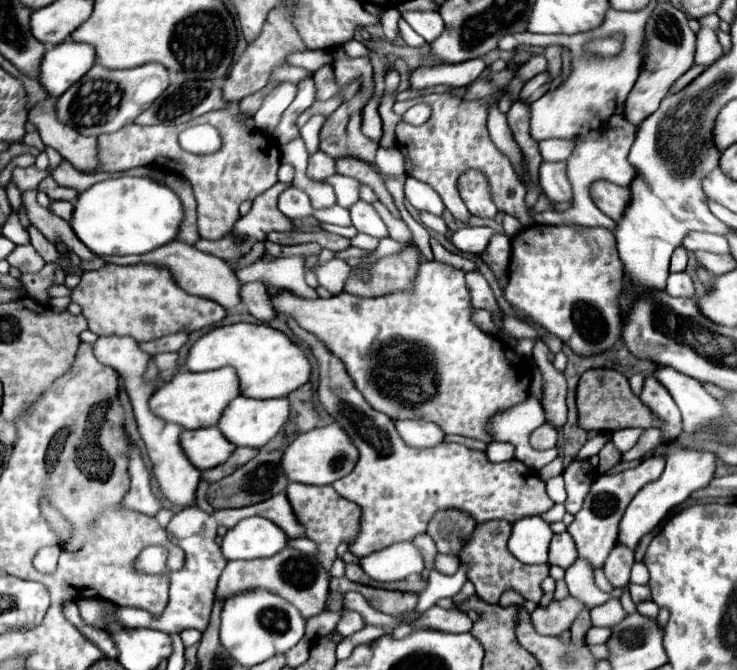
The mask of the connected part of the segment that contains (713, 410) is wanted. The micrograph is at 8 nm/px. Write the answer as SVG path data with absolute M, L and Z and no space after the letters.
M661 366L655 378L669 390L673 400L677 402L683 414L683 430L695 432L705 426L707 420L721 416L719 402L707 394L701 382L695 378L683 376L681 372L673 370L671 366Z

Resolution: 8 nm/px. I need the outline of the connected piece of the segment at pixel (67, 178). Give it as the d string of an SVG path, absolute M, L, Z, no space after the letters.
M63 160L57 168L53 168L51 176L53 176L53 180L55 180L59 186L69 186L69 188L75 188L77 192L83 192L85 188L93 186L95 182L101 182L101 180L109 178L109 174L107 174L107 172L83 174L83 172L75 170L67 160Z

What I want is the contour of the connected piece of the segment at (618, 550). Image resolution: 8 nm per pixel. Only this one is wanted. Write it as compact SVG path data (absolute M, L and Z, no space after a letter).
M617 542L605 560L603 572L613 586L625 586L625 584L629 584L629 570L631 570L633 562L635 562L633 550L627 548L625 544Z

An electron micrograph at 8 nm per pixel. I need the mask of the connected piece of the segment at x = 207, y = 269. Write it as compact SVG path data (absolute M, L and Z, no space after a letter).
M169 242L153 252L147 252L145 256L107 256L105 258L107 262L115 262L115 264L137 264L137 262L149 262L149 264L167 264L167 268L173 272L177 284L189 292L189 294L195 294L195 296L205 296L205 298L211 298L215 302L219 302L223 308L227 310L233 310L237 308L237 304L241 304L241 288L243 288L243 282L235 276L235 272L231 270L231 266L213 256L213 254L207 254L207 252L201 252L197 248L191 248L183 242Z

